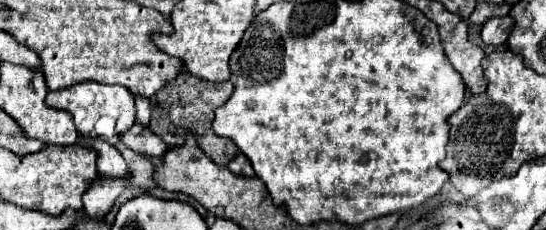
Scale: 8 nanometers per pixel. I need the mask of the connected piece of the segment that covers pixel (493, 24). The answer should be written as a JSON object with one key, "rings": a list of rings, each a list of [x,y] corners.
{"rings":[[[492,17],[482,27],[482,41],[486,45],[498,47],[498,45],[506,43],[510,31],[512,31],[512,19],[508,19],[508,17],[502,17],[502,19]]]}

